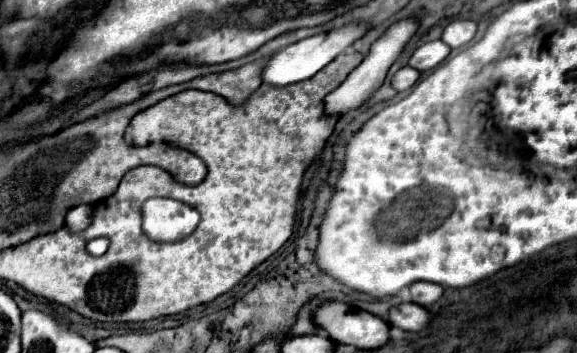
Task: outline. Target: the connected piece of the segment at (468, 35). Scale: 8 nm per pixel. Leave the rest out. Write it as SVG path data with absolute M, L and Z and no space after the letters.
M453 20L445 26L441 40L451 48L461 48L475 36L477 24L473 20Z

